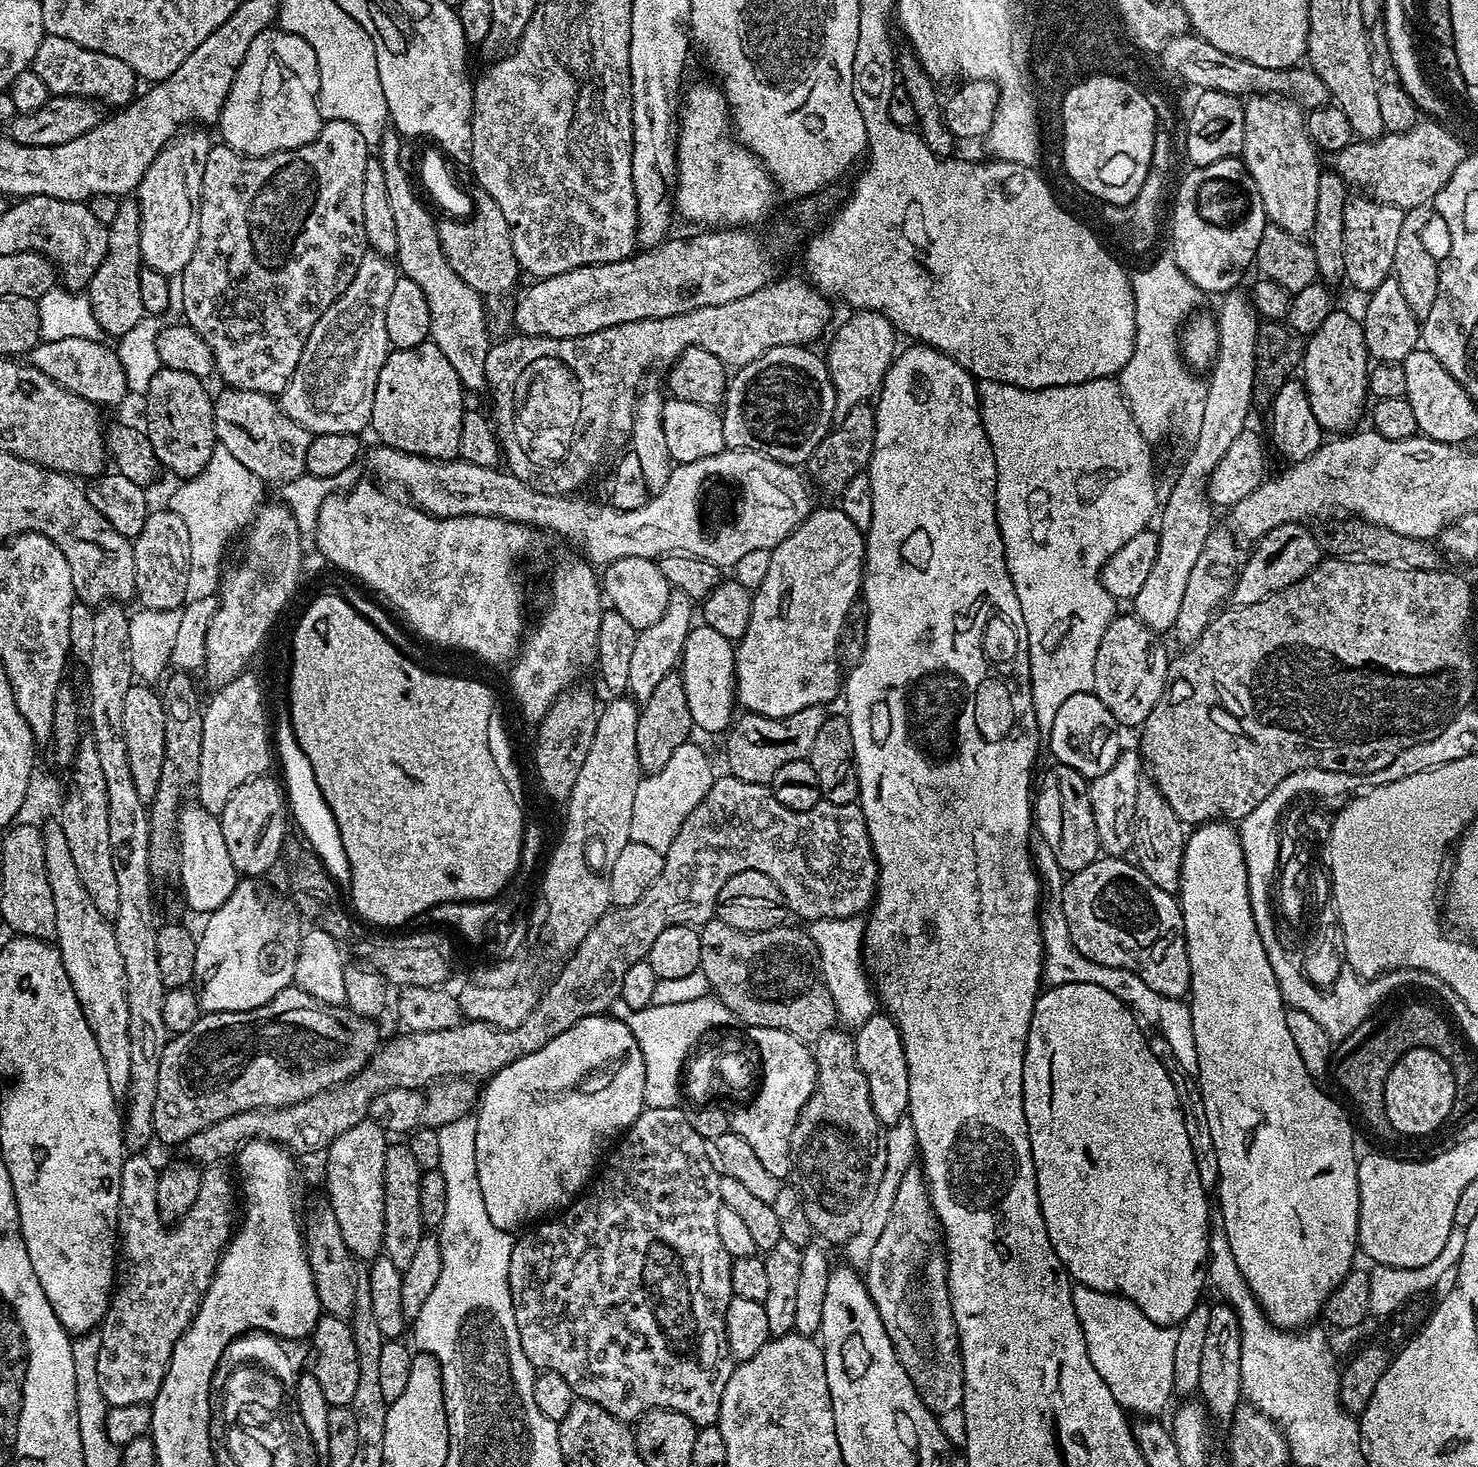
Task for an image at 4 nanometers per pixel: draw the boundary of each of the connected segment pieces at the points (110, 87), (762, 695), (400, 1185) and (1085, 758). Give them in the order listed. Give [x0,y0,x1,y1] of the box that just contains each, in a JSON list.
[[30,35,138,106],[735,506,865,718],[383,1143,426,1272],[1046,692,1122,782]]

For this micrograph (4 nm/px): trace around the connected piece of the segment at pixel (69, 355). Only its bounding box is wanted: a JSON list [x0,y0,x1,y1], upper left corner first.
[30,338,129,405]

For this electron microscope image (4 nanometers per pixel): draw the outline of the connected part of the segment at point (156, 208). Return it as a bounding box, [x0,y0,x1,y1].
[136,126,214,278]

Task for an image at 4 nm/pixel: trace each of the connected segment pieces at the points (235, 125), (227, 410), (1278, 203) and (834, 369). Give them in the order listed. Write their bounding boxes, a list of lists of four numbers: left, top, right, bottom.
[[218,26,320,156],[212,388,313,486],[1242,95,1322,237],[826,310,898,414]]

